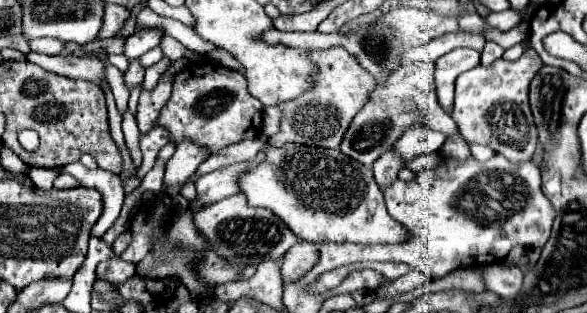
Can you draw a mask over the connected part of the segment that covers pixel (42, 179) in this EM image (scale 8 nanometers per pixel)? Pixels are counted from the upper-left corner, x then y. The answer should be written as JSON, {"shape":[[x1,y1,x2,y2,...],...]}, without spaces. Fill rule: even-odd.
{"shape":[[30,168,30,172,28,172,30,180,34,182,34,186,40,188,40,190,50,190,50,188,52,188,52,182,54,182,54,178,56,178,56,174,60,174,60,170,56,170,56,168,52,168,52,170]]}

